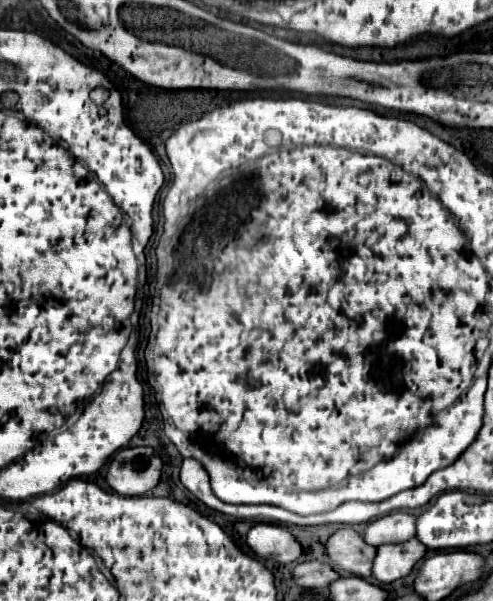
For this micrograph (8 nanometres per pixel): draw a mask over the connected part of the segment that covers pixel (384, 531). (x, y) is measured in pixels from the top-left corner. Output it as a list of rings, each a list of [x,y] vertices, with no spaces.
[[[392,512],[368,524],[364,540],[372,546],[402,544],[416,536],[416,516],[408,512]]]

